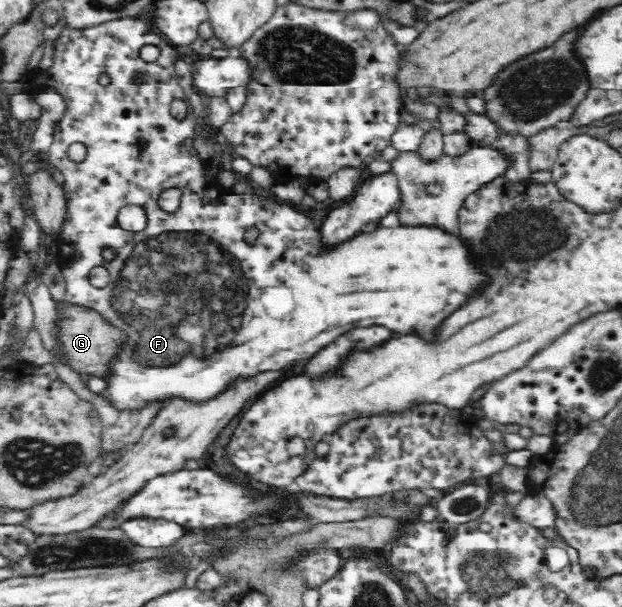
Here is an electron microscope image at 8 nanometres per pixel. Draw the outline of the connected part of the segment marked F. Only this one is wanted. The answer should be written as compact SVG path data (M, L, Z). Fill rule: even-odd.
M124 17L115 21L103 22L94 26L84 28L71 27L69 23L61 30L59 37L53 41L53 64L49 68L35 68L27 71L26 68L21 74L20 81L26 81L31 86L33 94L51 91L59 94L66 104L64 116L53 122L53 142L50 151L46 157L50 159L52 164L63 174L63 191L65 204L65 220L62 226L63 240L67 242L69 250L80 252L82 257L77 259L72 255L71 260L59 260L56 262L58 269L63 275L65 281L64 298L78 306L85 306L87 309L93 309L103 317L103 321L111 327L121 331L121 343L117 344L115 354L111 356L105 374L101 376L105 380L105 390L100 394L95 393L97 397L101 397L103 401L107 401L111 407L119 412L132 413L143 410L152 404L161 404L179 399L189 403L202 403L210 401L212 398L224 393L227 388L238 380L255 378L263 372L281 372L291 368L295 362L299 360L307 360L313 354L317 354L323 346L335 342L335 338L339 338L343 332L357 328L357 326L371 326L371 324L383 324L395 332L407 332L407 330L419 330L425 338L431 338L431 334L435 332L435 326L443 320L443 316L447 316L451 310L455 310L455 306L463 304L467 294L471 294L471 290L483 280L483 276L475 270L475 266L471 266L471 262L467 262L467 252L465 246L455 238L456 235L449 235L445 231L437 227L428 226L377 226L373 232L369 234L359 234L351 240L343 240L339 244L327 246L323 244L323 234L315 228L313 220L303 214L303 211L297 210L291 205L279 204L275 197L267 198L267 196L251 196L251 194L233 194L227 196L229 189L221 187L213 178L209 178L209 162L201 162L200 153L194 146L195 132L197 132L197 122L193 116L192 106L189 100L185 100L185 92L183 86L179 84L179 74L175 70L177 56L175 56L175 46L169 46L167 40L159 33L153 32L153 27L149 24L146 17ZM144 45L155 45L161 51L159 58L153 62L145 62L140 58L140 49ZM101 76L109 78L109 84L101 84ZM175 98L186 101L188 107L186 116L183 119L176 119L171 115L171 101ZM73 142L82 142L87 149L87 156L83 162L73 162L67 155L67 148ZM168 188L177 188L181 191L181 202L179 210L168 213L159 208L159 195ZM127 205L137 205L143 208L143 212L147 217L145 228L139 232L125 230L118 223L119 211ZM249 228L257 230L257 239L255 244L249 244L245 240L245 234ZM104 247L112 247L118 252L115 259L106 262L101 257ZM97 266L103 266L109 272L110 280L103 288L96 288L91 285L89 272ZM212 350L227 350L227 358L209 358L205 360L205 370L195 370L195 386L187 386L189 384L189 376L185 384L177 384L177 376L173 374L163 374L161 370L153 370L146 366L175 366L181 364L187 357L201 360L213 352Z

